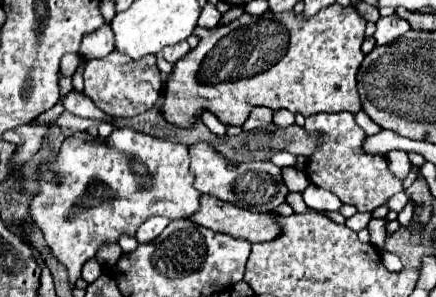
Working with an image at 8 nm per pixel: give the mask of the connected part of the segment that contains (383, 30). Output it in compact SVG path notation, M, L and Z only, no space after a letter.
M387 16L387 18L379 18L377 22L377 32L375 32L375 40L377 44L387 44L399 36L403 36L407 30L411 30L409 22L405 22L403 18L395 16Z

